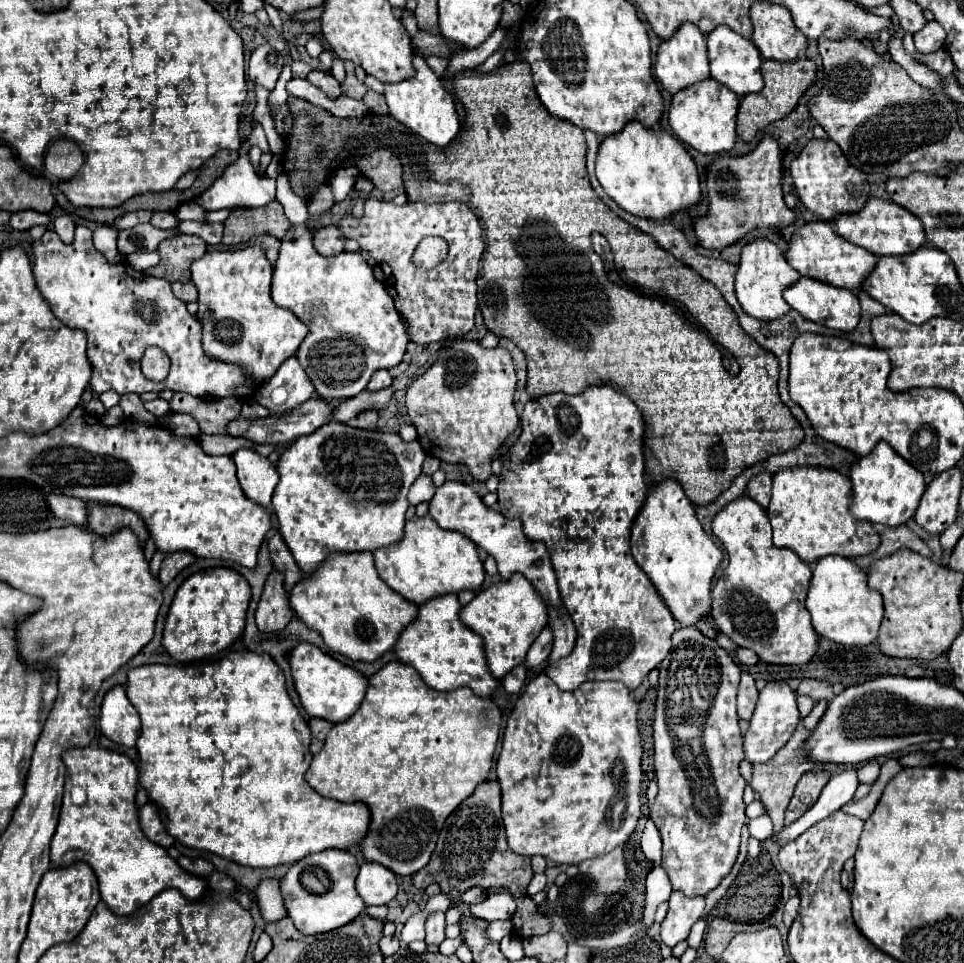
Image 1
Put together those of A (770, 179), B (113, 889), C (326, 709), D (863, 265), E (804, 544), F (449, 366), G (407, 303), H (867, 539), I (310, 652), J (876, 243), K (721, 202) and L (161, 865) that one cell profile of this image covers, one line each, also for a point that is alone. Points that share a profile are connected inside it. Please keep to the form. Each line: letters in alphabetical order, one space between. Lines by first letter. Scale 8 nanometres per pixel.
A K
B L
C I
D
E H
F
G
J

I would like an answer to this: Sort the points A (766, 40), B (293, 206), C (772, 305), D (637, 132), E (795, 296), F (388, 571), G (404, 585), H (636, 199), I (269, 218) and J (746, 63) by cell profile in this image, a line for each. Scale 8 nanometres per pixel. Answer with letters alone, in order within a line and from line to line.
A
B
C
D H
E
F G
I
J

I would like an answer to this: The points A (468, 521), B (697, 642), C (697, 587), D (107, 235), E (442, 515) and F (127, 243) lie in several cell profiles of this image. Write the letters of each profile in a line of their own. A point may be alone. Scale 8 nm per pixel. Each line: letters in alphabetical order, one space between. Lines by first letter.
A E
B
C
D
F

